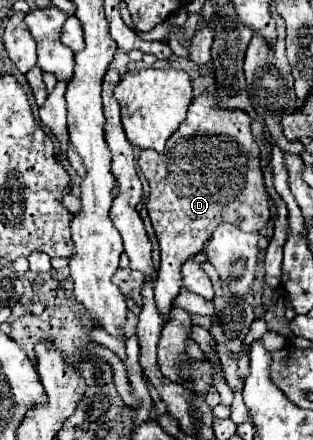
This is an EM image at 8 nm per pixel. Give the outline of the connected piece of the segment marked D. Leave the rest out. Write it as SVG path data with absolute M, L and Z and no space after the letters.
M201 94L191 102L187 118L167 140L163 154L141 152L139 168L151 186L147 210L161 246L155 304L165 320L183 286L179 284L183 262L203 250L217 224L229 222L245 232L259 232L267 224L269 196L263 188L259 160L261 152L251 134L249 114L217 108L217 98L211 94Z

